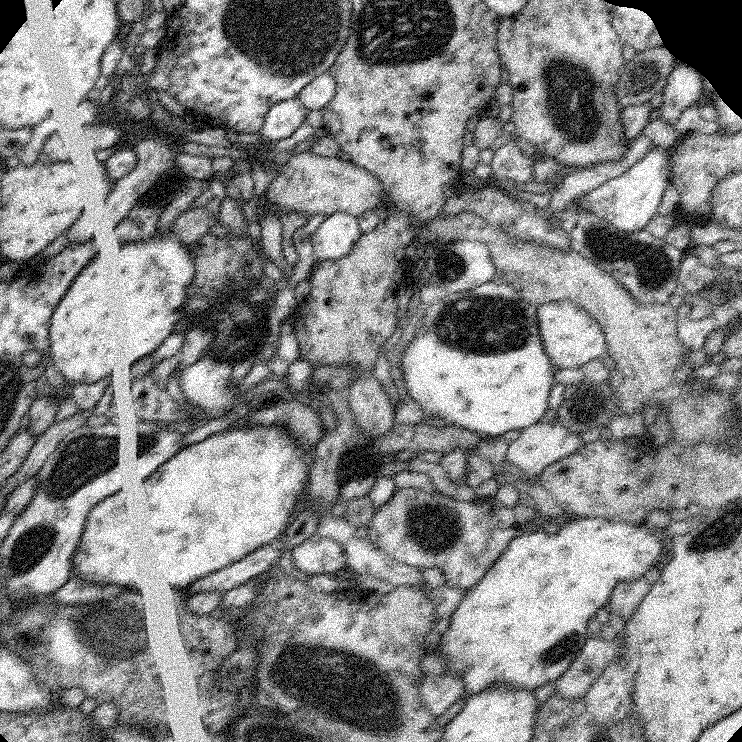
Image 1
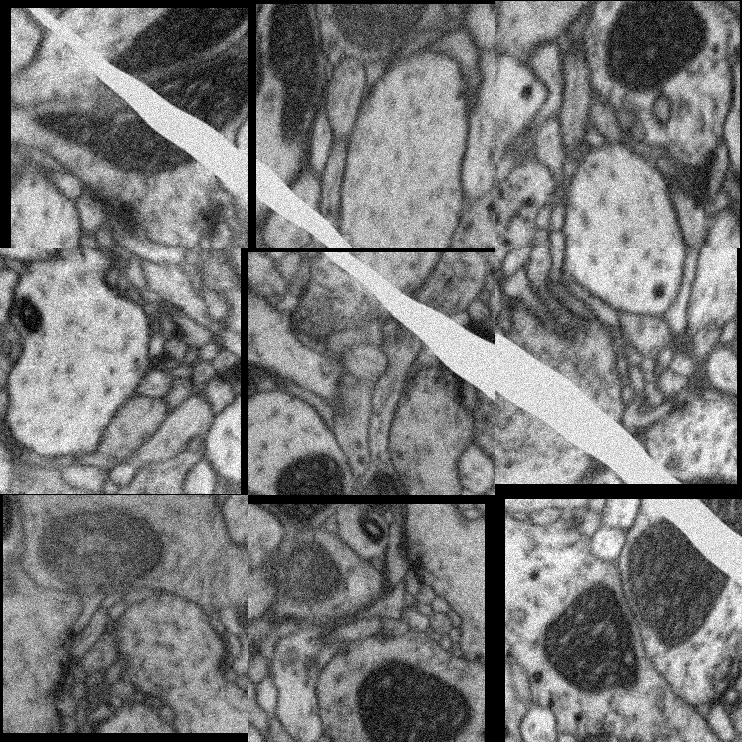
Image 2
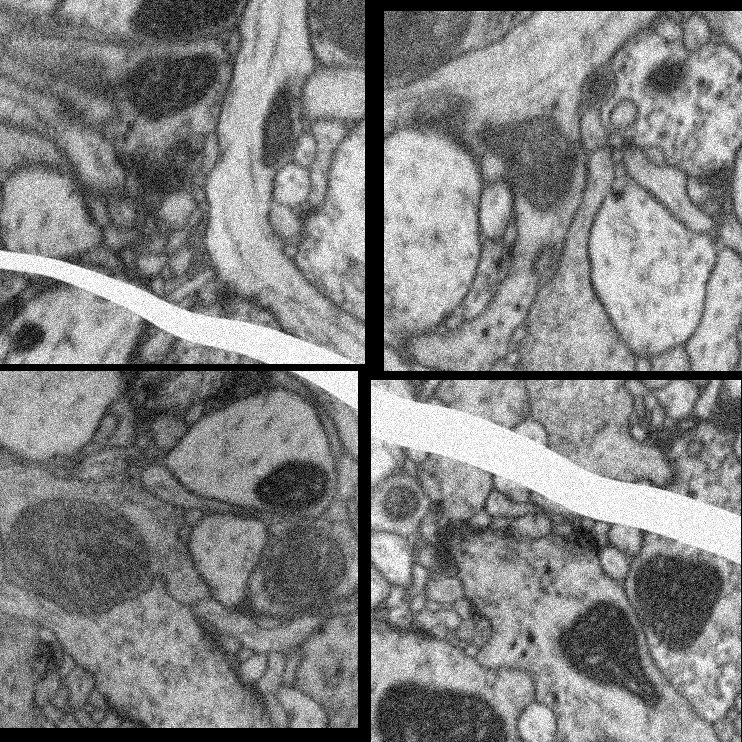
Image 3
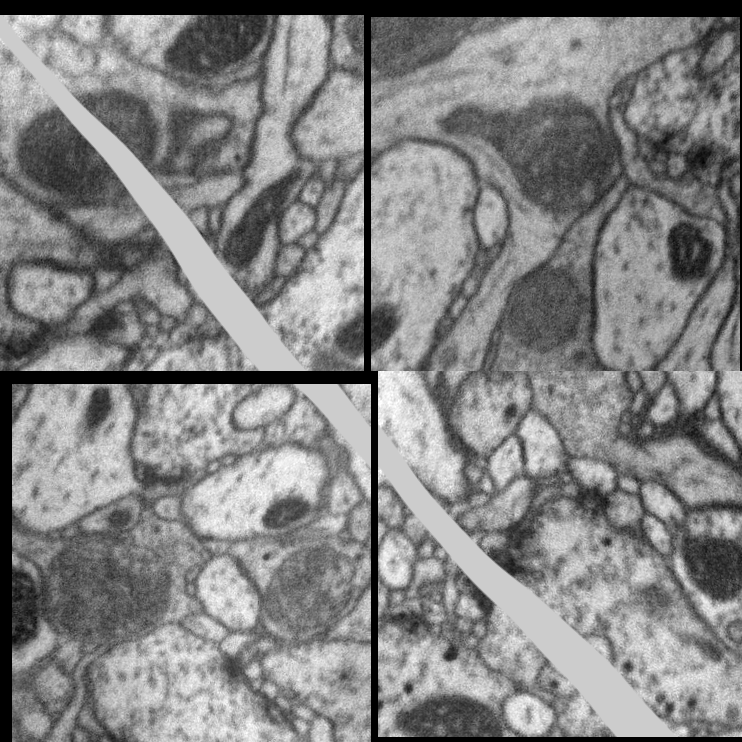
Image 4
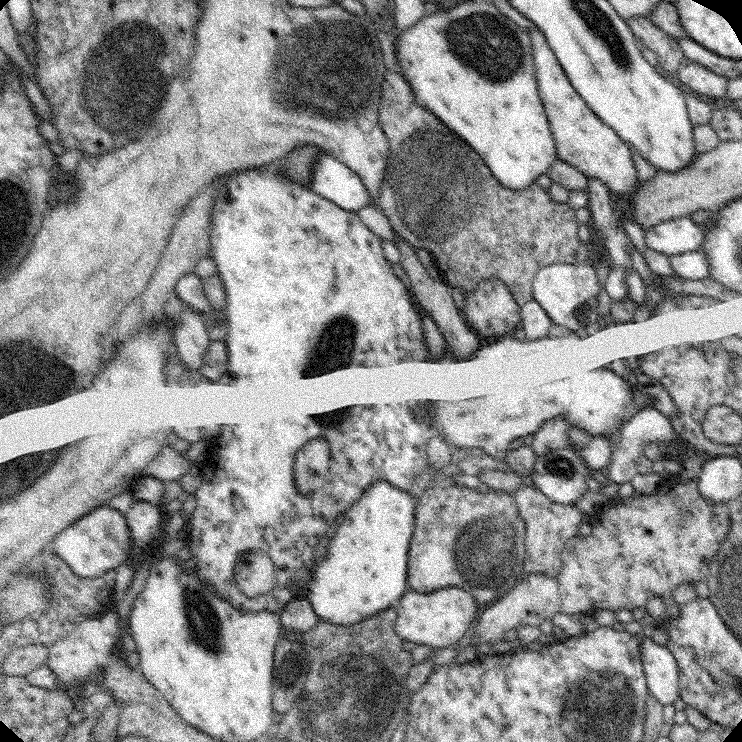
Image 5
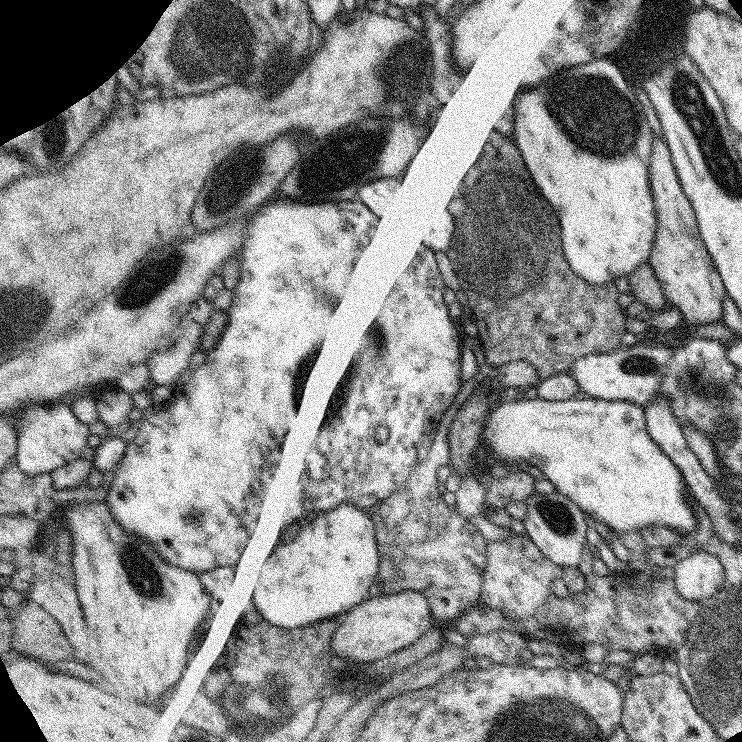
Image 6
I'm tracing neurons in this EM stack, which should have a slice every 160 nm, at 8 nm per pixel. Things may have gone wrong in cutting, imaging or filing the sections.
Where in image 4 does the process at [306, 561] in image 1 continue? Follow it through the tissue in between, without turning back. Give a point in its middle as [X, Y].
[299, 219]

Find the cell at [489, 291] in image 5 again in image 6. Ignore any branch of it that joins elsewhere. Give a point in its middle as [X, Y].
[517, 373]

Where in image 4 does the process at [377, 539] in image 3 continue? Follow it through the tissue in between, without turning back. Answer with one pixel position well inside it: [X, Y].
[397, 555]

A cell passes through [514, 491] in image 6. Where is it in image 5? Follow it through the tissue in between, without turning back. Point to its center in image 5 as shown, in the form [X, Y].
[555, 433]

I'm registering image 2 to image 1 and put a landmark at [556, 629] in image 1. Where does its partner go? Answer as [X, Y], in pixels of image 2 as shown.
[39, 306]

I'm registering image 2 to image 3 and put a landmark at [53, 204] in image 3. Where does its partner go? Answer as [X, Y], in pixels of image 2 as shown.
[52, 232]

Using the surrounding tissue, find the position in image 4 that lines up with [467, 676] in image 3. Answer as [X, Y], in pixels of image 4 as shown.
[454, 666]

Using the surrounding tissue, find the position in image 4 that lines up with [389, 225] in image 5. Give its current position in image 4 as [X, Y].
[494, 295]

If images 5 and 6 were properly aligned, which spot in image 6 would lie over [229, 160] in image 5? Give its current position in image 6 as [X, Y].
[272, 149]

